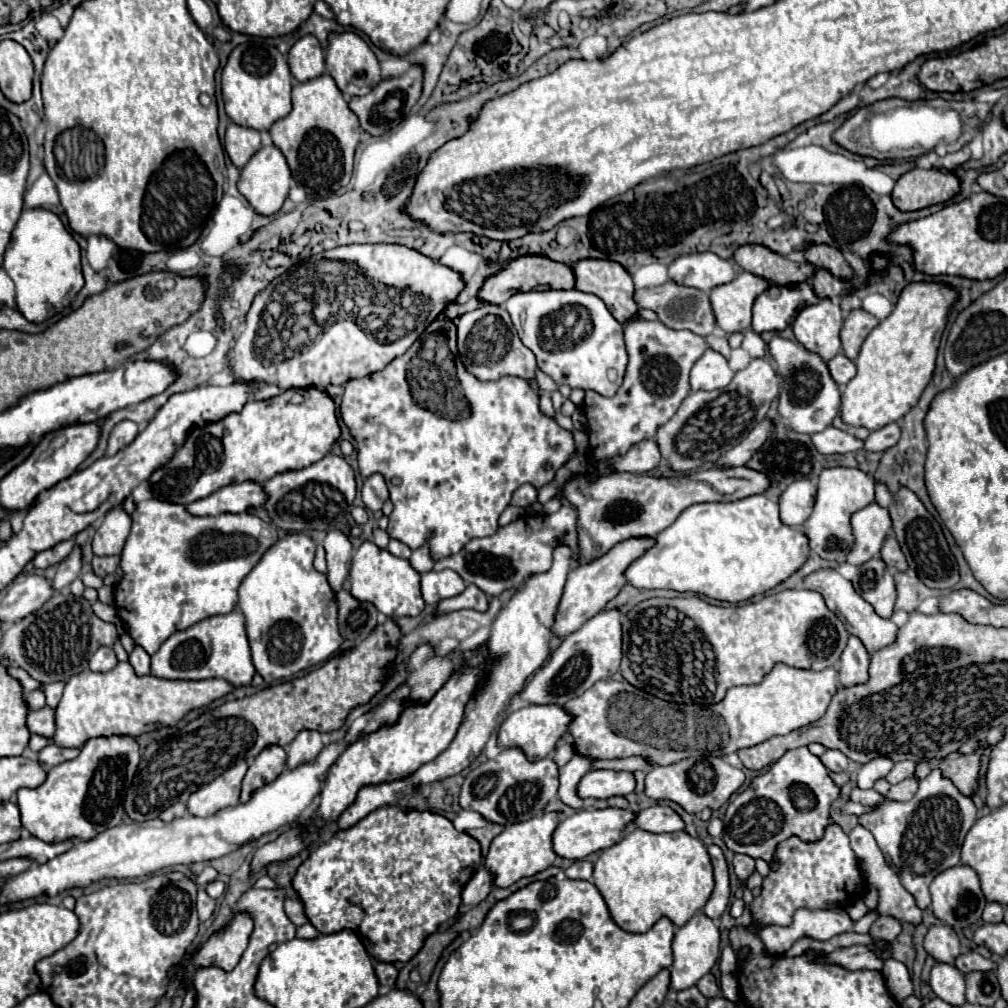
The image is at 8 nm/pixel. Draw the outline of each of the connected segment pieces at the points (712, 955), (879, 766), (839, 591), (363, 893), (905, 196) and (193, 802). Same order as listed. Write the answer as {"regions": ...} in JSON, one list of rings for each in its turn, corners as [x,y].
{"regions":[[[[696,912],[696,916],[688,920],[688,924],[676,930],[672,950],[674,950],[674,964],[670,966],[670,990],[680,992],[694,986],[702,976],[706,976],[712,970],[712,966],[720,956],[720,932],[716,924],[708,920],[708,916],[704,916],[704,912]]],[[[876,758],[876,760],[868,762],[868,764],[864,764],[860,768],[860,772],[858,772],[856,786],[862,788],[862,790],[870,788],[878,778],[884,778],[892,770],[892,766],[894,766],[894,762],[890,758]]],[[[820,570],[810,574],[804,580],[804,586],[810,590],[816,590],[824,596],[828,608],[844,622],[844,626],[848,628],[848,632],[856,638],[860,638],[860,642],[866,646],[868,654],[874,654],[886,646],[892,646],[896,642],[896,634],[898,634],[898,626],[892,620],[884,620],[880,616],[876,616],[876,612],[872,612],[872,606],[868,602],[864,602],[860,596],[856,596],[852,584],[848,580],[844,580],[836,570]]],[[[388,806],[388,808],[378,808],[376,812],[370,812],[364,820],[360,820],[356,826],[348,828],[348,830],[340,830],[336,832],[328,842],[322,842],[316,850],[310,852],[308,860],[298,868],[294,880],[292,880],[292,886],[304,906],[304,914],[306,918],[310,920],[310,924],[320,932],[320,934],[334,934],[334,932],[340,932],[340,930],[352,930],[358,934],[358,938],[362,942],[366,942],[366,950],[368,954],[378,960],[378,962],[408,962],[412,960],[420,948],[424,946],[426,938],[430,934],[434,934],[438,930],[440,924],[448,922],[450,918],[454,918],[454,914],[458,912],[458,906],[460,906],[460,892],[464,888],[464,884],[474,876],[474,872],[480,868],[482,864],[482,854],[480,854],[480,844],[464,834],[464,832],[458,832],[452,822],[440,814],[434,814],[434,812],[428,812],[428,810],[404,810],[400,806]]],[[[912,168],[898,178],[892,200],[898,210],[906,212],[948,202],[956,194],[960,194],[960,178],[954,172]]],[[[242,760],[240,764],[234,764],[224,774],[220,774],[214,782],[206,784],[204,788],[198,788],[190,800],[188,800],[188,814],[208,818],[220,812],[228,806],[238,806],[240,796],[240,784],[246,774],[248,764]]]]}

